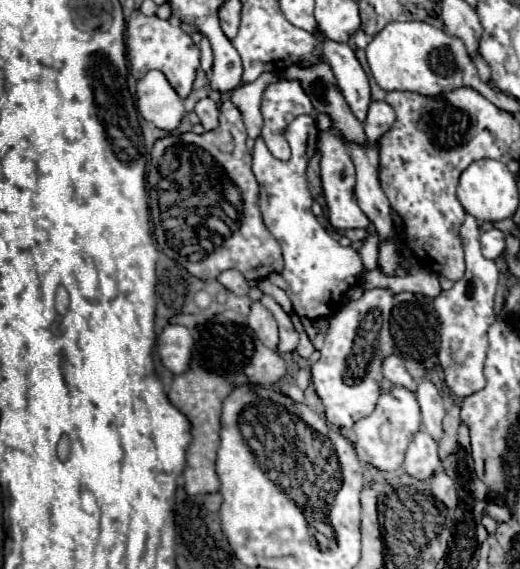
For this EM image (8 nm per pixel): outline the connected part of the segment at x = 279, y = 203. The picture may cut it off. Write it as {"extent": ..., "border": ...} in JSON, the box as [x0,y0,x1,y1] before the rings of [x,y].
{"extent":[253,114,365,320],"border":[[[307,114],[297,116],[293,120],[291,136],[309,136],[307,138],[309,142],[301,144],[301,148],[293,146],[291,150],[293,154],[287,162],[277,160],[265,146],[263,138],[257,138],[253,148],[253,174],[260,185],[259,206],[261,206],[263,222],[283,246],[283,258],[285,258],[283,278],[287,280],[287,294],[293,302],[293,310],[299,318],[315,320],[315,318],[331,316],[337,308],[341,308],[347,290],[363,280],[361,276],[365,274],[365,268],[359,252],[351,246],[343,248],[337,240],[333,240],[311,212],[313,196],[307,186],[305,170],[309,158],[315,152],[313,142],[317,142],[319,136],[315,116],[307,116]]]}

